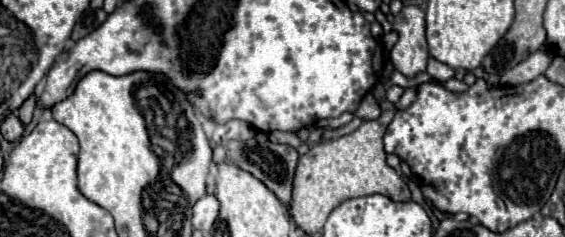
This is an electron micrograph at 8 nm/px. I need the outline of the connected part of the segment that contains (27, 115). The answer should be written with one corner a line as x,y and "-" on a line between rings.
32,95
32,97
28,97
28,99
24,101
24,105
18,109
18,119
20,119
24,125
28,125
28,123
32,121
34,107
36,107
36,97

